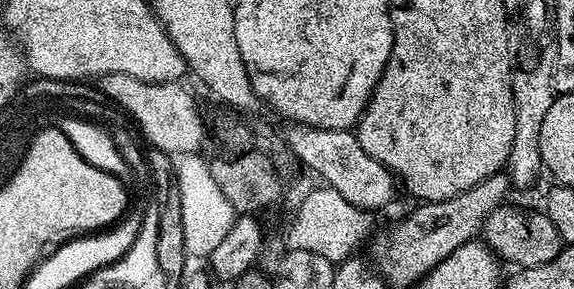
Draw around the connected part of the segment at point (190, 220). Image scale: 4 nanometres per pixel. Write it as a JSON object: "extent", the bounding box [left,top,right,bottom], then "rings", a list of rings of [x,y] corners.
{"extent":[172,160,236,259],"rings":[[[182,160],[173,167],[172,173],[180,192],[180,212],[184,216],[184,248],[191,259],[202,258],[220,245],[220,240],[228,236],[228,228],[232,228],[236,212],[232,204],[228,204],[228,196],[220,192],[216,180],[212,180],[210,162],[194,162],[198,160]]]}

